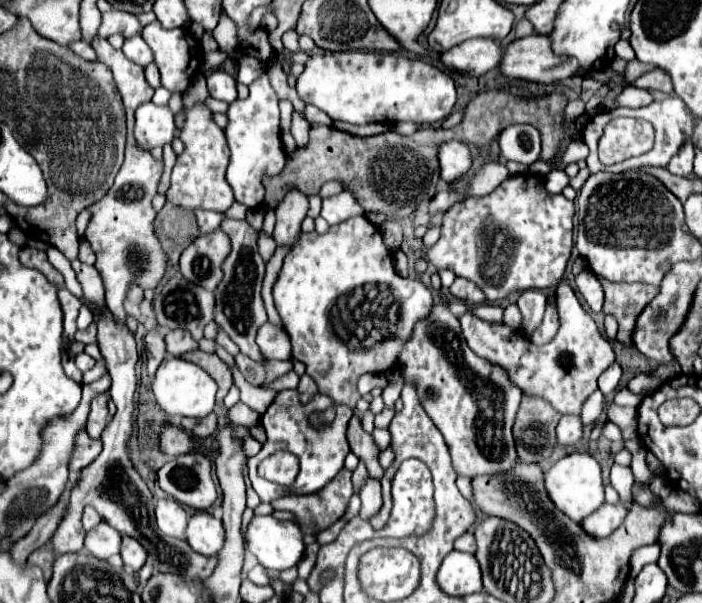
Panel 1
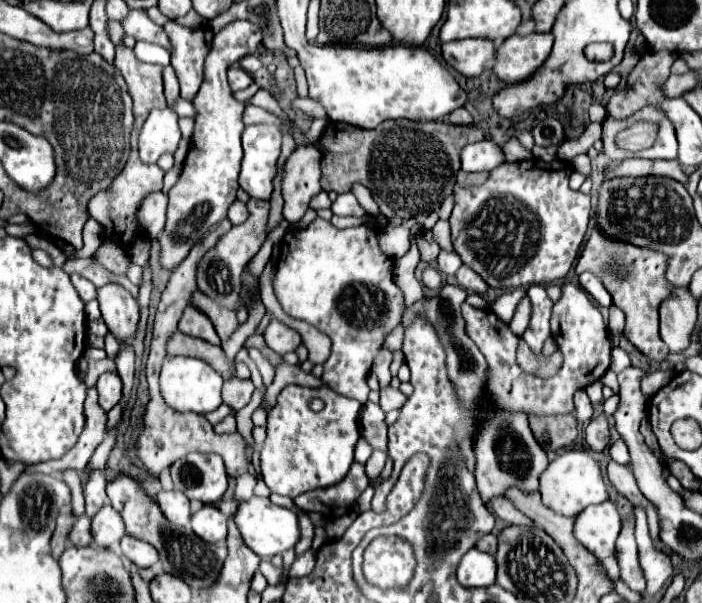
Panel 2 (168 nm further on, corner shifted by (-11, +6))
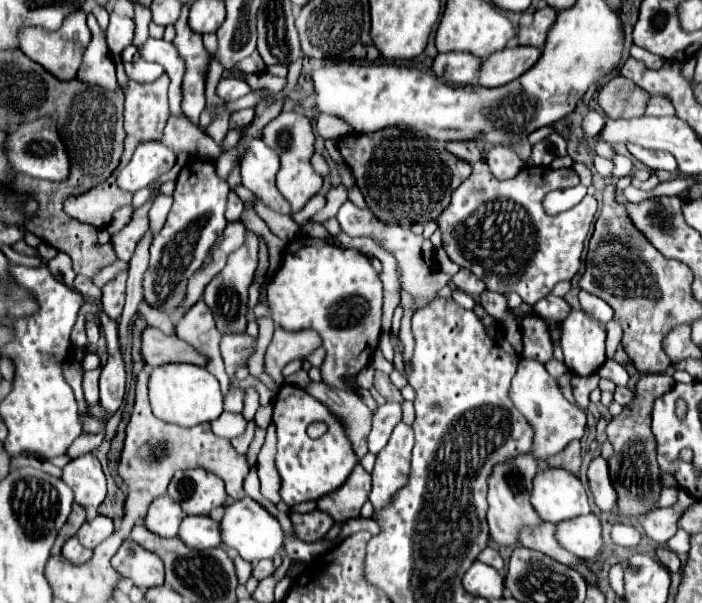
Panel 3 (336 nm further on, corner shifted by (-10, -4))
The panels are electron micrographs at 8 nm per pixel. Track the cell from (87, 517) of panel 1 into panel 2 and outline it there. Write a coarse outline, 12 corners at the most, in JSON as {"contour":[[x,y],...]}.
{"contour":[[90,471],[84,483],[86,515],[108,503],[102,471]]}

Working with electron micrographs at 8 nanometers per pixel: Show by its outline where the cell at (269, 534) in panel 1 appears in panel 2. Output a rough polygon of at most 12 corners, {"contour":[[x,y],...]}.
{"contour":[[252,495],[234,523],[260,557],[282,555],[300,537],[296,513]]}

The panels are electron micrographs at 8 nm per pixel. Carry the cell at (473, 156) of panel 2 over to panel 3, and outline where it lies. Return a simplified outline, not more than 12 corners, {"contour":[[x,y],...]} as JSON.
{"contour":[[509,147],[485,155],[495,179],[511,179],[523,161]]}

